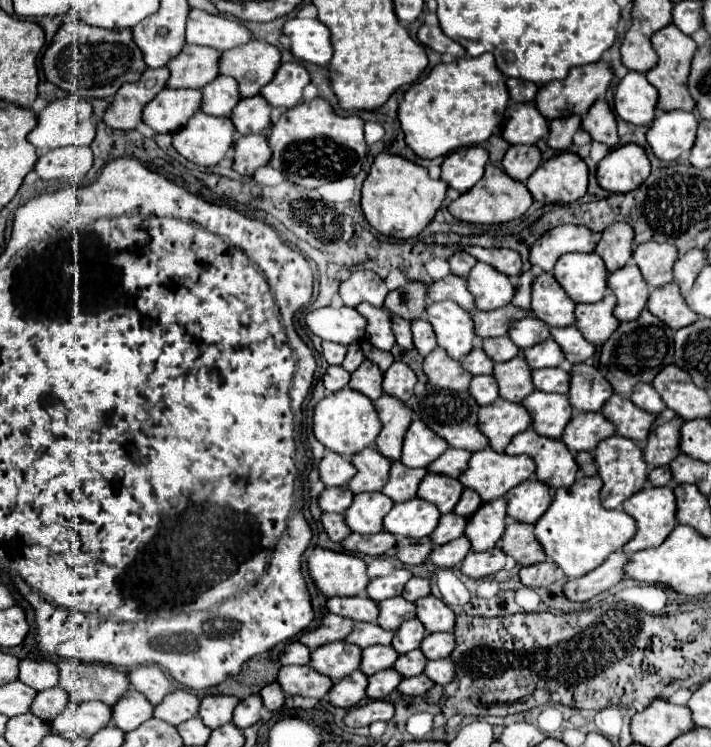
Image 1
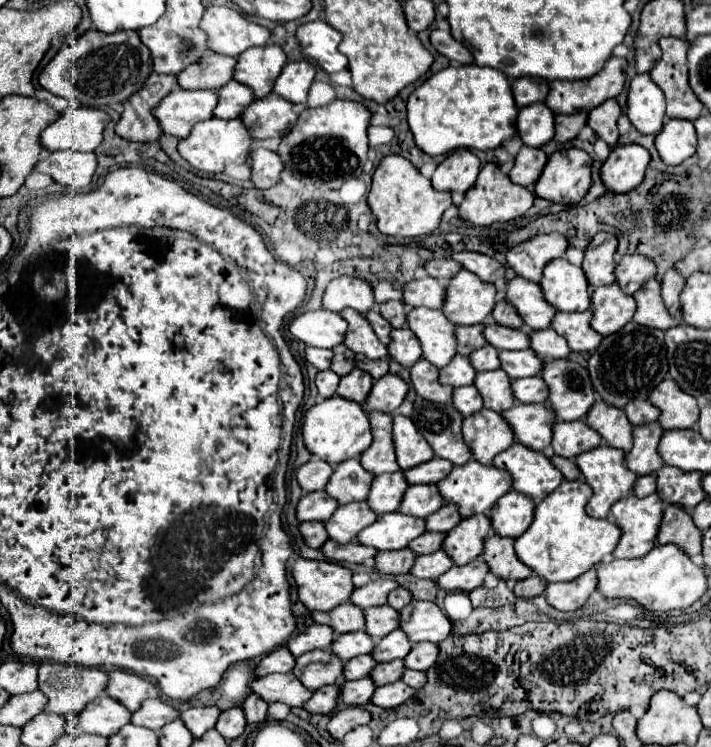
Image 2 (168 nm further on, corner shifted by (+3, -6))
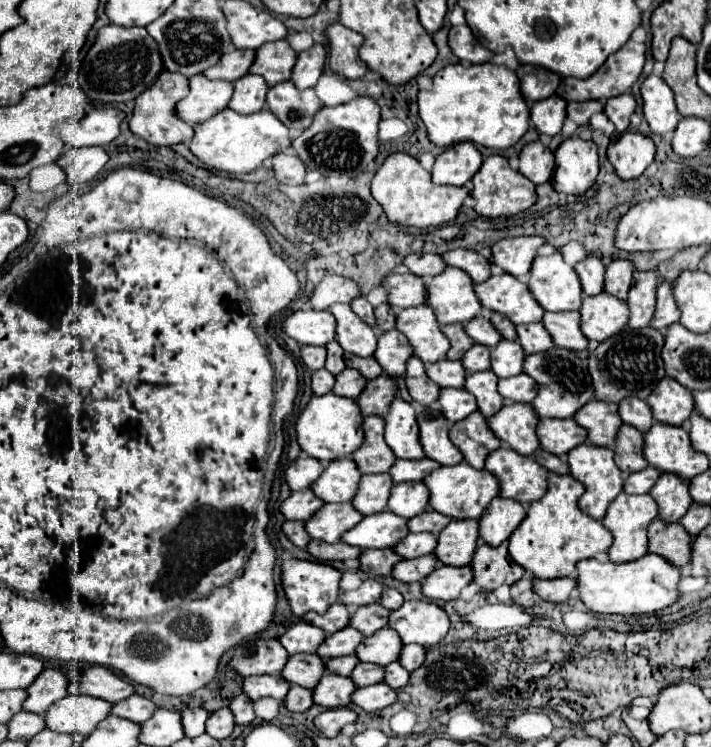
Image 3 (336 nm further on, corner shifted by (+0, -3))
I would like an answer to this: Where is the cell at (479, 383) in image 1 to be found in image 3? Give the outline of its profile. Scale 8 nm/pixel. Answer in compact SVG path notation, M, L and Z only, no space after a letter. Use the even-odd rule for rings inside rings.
M442 388L438 402L442 406L442 416L450 422L464 420L476 410L476 400L470 392L466 390L456 390L456 388Z

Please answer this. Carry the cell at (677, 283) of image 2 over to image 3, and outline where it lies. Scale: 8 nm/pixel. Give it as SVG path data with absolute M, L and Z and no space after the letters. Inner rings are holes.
M662 282L658 288L656 312L654 312L650 326L656 330L666 330L670 324L678 322L678 318L680 318L680 312L674 302L674 296L672 296L672 286L670 286L670 282Z

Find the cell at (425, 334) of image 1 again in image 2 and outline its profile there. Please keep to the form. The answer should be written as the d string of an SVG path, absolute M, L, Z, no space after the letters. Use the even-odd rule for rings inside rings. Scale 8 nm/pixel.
M409 327L403 329L393 329L391 333L393 341L387 347L389 355L401 363L403 367L411 367L417 359L421 359L421 347L419 347L419 339L415 339L415 333Z

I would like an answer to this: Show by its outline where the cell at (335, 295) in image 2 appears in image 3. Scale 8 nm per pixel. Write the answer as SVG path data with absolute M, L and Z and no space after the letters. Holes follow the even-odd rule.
M324 276L322 282L314 288L312 296L310 296L310 306L314 310L326 310L330 304L336 302L352 302L356 296L360 296L358 292L358 284L344 278L344 276Z

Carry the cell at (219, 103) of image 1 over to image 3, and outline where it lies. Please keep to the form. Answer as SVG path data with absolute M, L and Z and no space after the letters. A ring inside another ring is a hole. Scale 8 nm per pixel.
M246 74L244 78L234 82L234 96L230 100L230 108L242 114L254 114L266 108L266 94L268 94L268 84L262 76L256 74Z

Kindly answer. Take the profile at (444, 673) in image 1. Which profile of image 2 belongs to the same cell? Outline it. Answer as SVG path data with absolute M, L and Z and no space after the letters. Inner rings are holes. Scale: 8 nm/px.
M405 669L405 673L403 673L403 679L401 679L401 681L405 681L405 683L407 683L409 687L413 687L413 689L419 689L419 687L423 687L425 679L427 679L427 675L425 675L423 671Z

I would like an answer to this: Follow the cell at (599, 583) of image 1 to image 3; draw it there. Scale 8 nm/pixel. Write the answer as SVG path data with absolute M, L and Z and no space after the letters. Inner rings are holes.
M554 578L554 580L534 580L534 592L548 602L566 602L570 592L576 588L574 578Z

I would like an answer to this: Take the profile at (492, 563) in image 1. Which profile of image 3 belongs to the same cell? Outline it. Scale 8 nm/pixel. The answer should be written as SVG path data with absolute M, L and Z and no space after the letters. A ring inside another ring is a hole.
M436 566L436 570L424 578L422 594L428 600L454 600L460 590L472 582L470 566L454 568L454 566Z

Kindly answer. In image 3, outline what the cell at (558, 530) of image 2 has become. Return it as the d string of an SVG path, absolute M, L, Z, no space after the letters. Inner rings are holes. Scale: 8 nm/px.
M548 476L548 492L528 506L526 518L508 538L508 552L516 564L536 578L562 578L576 572L576 562L592 558L598 552L608 552L612 534L602 522L592 520L578 508L578 498L582 494L584 486L572 476Z

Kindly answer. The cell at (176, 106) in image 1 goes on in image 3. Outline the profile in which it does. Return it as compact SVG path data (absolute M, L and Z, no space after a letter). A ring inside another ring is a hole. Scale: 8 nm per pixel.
M198 74L190 78L190 92L176 104L176 112L188 124L200 124L222 112L230 96L234 92L234 84L224 80L208 80Z

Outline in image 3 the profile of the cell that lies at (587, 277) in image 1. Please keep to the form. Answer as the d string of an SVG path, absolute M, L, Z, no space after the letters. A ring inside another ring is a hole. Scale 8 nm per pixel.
M560 252L546 258L534 258L528 288L534 300L548 312L578 310L582 304L582 288L576 272L568 266Z

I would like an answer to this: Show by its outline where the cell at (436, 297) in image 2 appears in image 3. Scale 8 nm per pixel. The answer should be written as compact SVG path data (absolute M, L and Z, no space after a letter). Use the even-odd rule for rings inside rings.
M410 272L390 274L382 280L382 286L388 292L388 304L392 308L420 306L426 300L426 282Z

